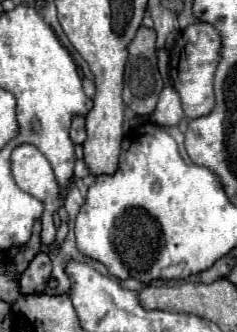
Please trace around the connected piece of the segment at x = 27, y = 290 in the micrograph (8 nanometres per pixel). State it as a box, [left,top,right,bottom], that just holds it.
[19,252,51,296]

